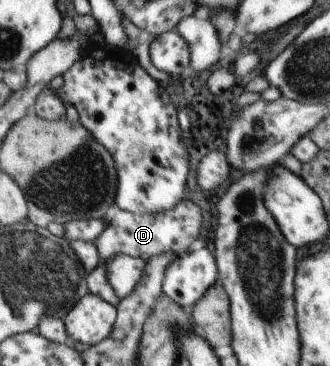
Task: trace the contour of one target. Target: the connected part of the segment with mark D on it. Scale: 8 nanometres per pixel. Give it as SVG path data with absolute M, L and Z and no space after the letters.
M189 195L182 202L174 206L172 210L165 210L156 214L136 214L120 210L117 214L117 219L111 220L109 225L103 230L103 233L95 241L101 261L86 277L88 291L101 296L111 305L117 306L120 302L120 297L115 293L108 277L105 275L109 261L119 254L135 256L146 262L159 254L173 252L180 255L183 252L187 252L197 240L202 219L199 206L189 198Z

